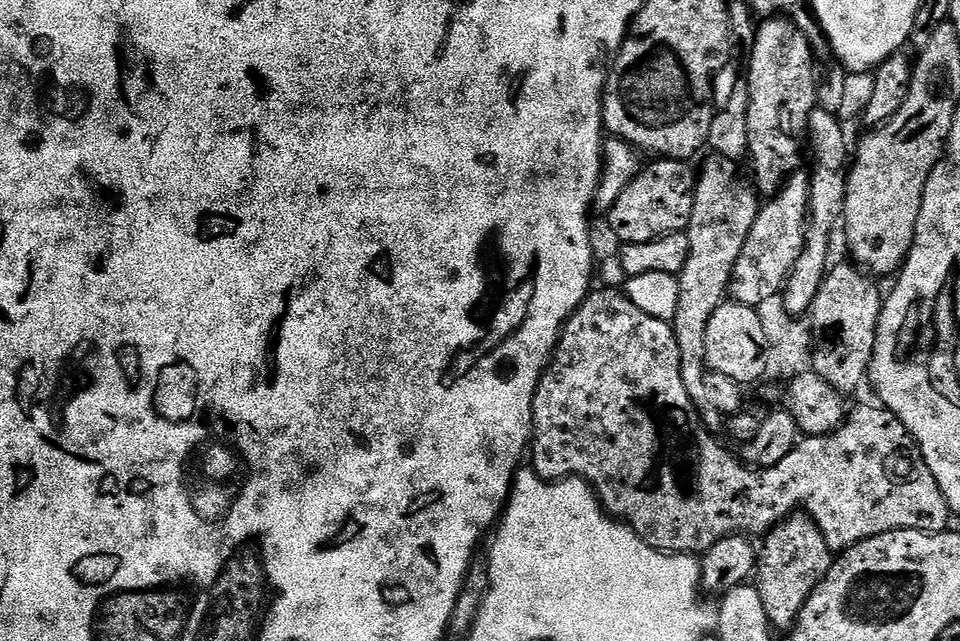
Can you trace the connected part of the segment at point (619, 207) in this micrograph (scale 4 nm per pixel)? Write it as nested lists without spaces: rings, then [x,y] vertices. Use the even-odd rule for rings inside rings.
[[[656,158],[653,161],[649,168],[648,165],[641,167],[640,172],[634,178],[634,182],[630,182],[630,186],[626,186],[626,190],[622,190],[618,202],[614,202],[614,206],[606,214],[606,220],[612,227],[613,234],[620,239],[619,243],[621,245],[641,244],[651,240],[661,240],[664,236],[675,236],[683,233],[692,217],[698,179],[697,173],[695,171],[691,172],[688,169],[689,165],[682,160]]]

